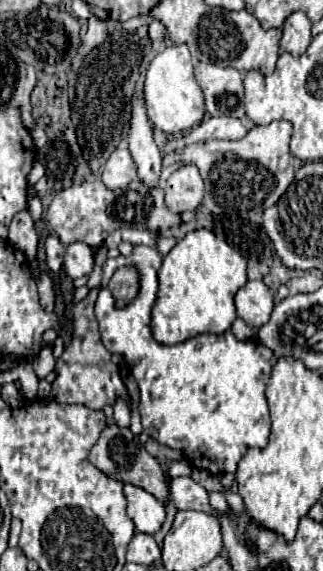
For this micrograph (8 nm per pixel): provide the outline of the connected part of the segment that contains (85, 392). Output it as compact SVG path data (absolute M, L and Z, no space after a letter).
M91 289L89 295L73 309L73 339L55 365L57 379L53 381L51 399L55 399L57 403L81 403L91 409L101 409L107 403L113 405L117 397L127 399L127 389L119 377L117 365L111 363L111 353L103 347L99 337L97 319L93 315L97 293L99 289Z

